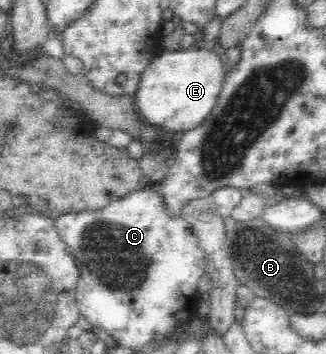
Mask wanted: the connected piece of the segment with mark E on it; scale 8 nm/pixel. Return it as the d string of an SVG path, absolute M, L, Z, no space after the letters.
M210 46L165 49L143 71L138 90L133 95L135 111L147 123L161 125L167 137L195 129L213 111L223 87L224 77L223 63Z

